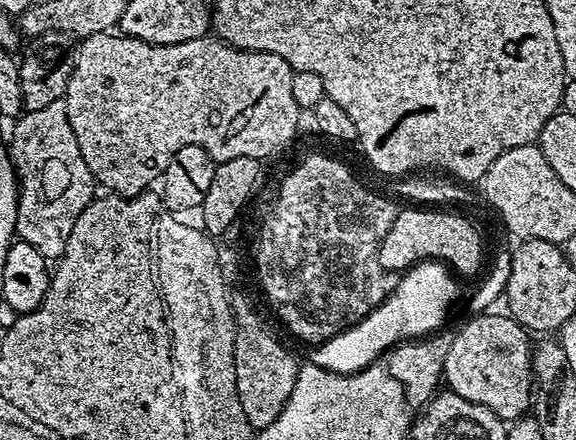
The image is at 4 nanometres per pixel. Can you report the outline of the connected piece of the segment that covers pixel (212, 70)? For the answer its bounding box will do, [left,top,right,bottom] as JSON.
[63,31,302,197]

